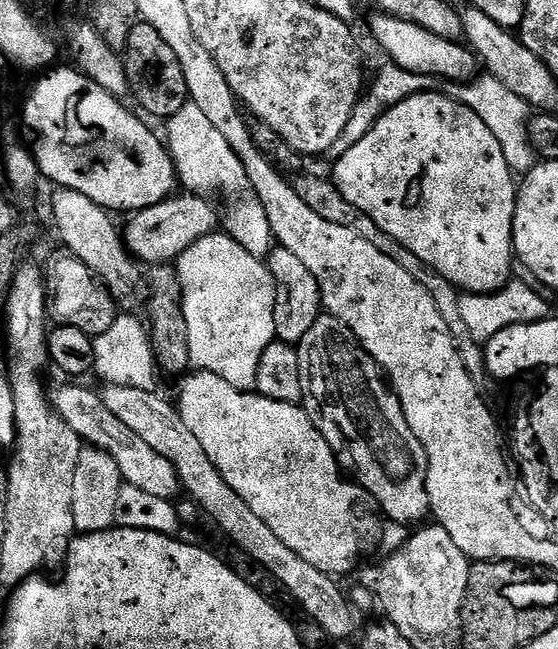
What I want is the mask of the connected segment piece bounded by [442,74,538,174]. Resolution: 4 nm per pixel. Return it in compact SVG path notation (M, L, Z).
M480 74L471 80L445 83L442 91L452 100L474 110L474 114L478 114L478 118L482 118L482 122L486 122L490 134L494 134L494 138L498 138L498 142L502 146L502 154L506 154L506 162L512 167L513 173L526 174L535 166L538 157L528 140L530 106L525 100L518 98L518 94L514 94L514 90L502 86L502 82L498 82L498 78Z

